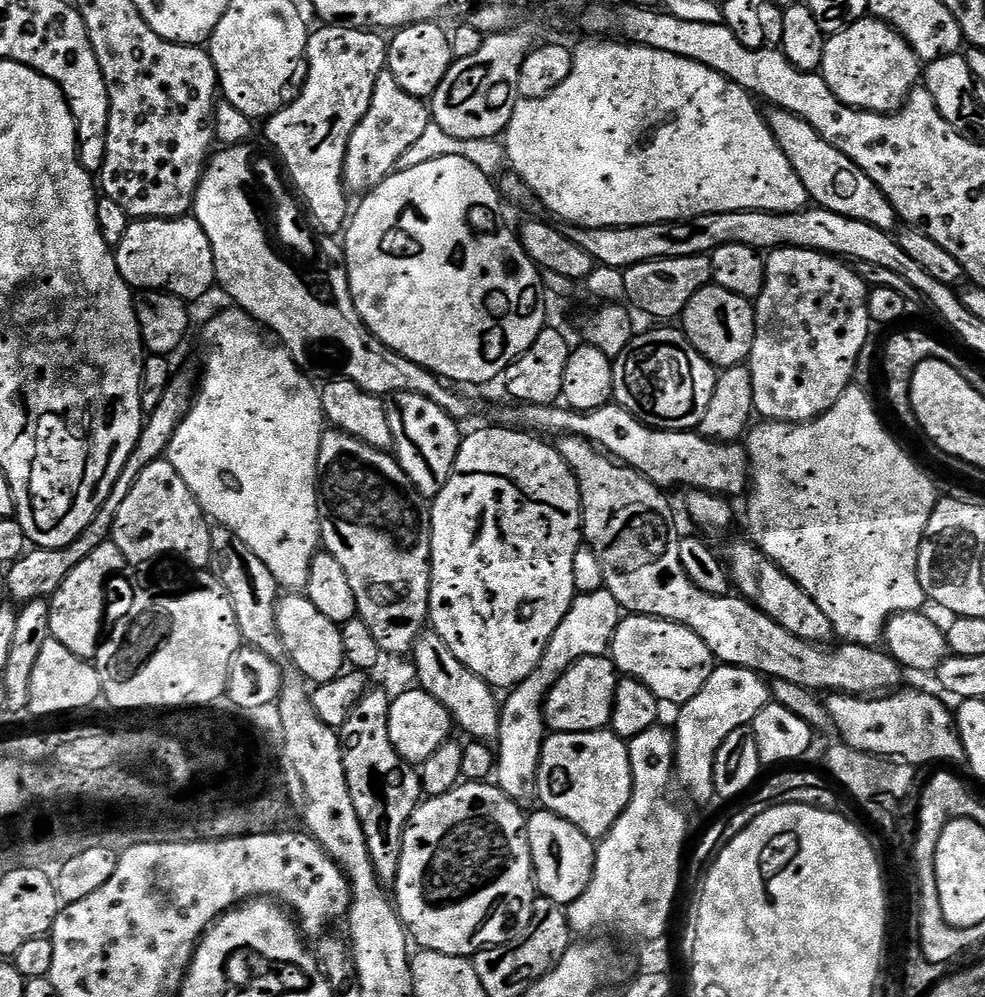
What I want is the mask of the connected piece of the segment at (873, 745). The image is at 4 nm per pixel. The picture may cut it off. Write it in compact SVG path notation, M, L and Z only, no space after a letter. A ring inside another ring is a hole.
M902 688L890 695L875 697L831 693L825 699L825 708L832 720L833 729L840 734L839 739L859 752L868 752L871 756L881 758L899 758L903 763L913 766L932 763L944 766L947 760L952 764L964 760L964 747L956 732L953 713L950 710L948 712L943 702L928 692Z

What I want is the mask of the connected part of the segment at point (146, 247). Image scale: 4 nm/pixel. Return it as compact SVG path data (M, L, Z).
M191 215L177 220L132 220L114 251L118 270L133 290L168 292L179 300L193 302L202 299L216 284L210 238Z

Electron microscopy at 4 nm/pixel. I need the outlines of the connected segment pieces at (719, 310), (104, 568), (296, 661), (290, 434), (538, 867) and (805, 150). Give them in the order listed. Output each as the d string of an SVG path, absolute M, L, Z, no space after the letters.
M715 286L703 288L690 298L682 313L683 320L684 337L717 370L738 368L747 361L756 333L756 309L749 297L730 294L730 290Z
M111 542L98 546L83 562L78 562L78 566L74 566L74 570L70 570L70 574L66 574L62 586L58 586L58 590L47 601L49 606L49 637L62 642L62 646L66 646L66 650L70 650L70 654L89 662L95 661L96 651L100 649L102 643L100 631L104 628L104 583L115 572L120 572L123 568L126 568L126 561L122 550L118 550L118 546Z
M284 594L276 601L276 625L282 638L285 657L297 668L305 681L319 686L336 680L345 671L344 647L342 646L341 625L330 622L326 614L314 606L304 594Z
M228 306L225 312L218 313L205 326L204 336L208 339L208 345L204 348L204 381L201 384L199 381L192 409L188 411L186 418L178 426L174 438L168 443L166 458L172 463L174 470L178 470L178 474L182 474L182 482L186 482L186 486L190 486L190 490L194 494L196 501L200 503L200 509L203 510L205 516L216 522L222 521L223 527L229 528L243 544L250 546L254 550L254 554L260 557L260 561L266 566L266 570L270 570L270 574L276 575L277 581L282 582L283 587L284 584L288 587L285 589L304 590L308 586L309 563L316 557L317 551L321 547L320 511L316 505L318 499L316 463L318 462L320 439L322 439L326 431L326 421L322 410L322 402L320 401L320 392L318 388L315 388L317 385L305 375L301 365L292 359L292 353L287 348L277 346L275 343L272 343L273 345L267 344L260 337L259 331L261 332L261 329L256 321L235 306Z
M547 810L539 811L533 811L526 820L536 886L543 899L567 906L581 896L586 886L590 886L590 878L596 865L597 845L589 836L582 834L578 826L566 822L566 818L556 816Z
M773 107L771 111L766 116L768 129L772 131L790 166L794 166L813 205L834 210L834 214L842 214L858 222L870 222L870 226L886 233L891 233L897 227L898 217L894 206L885 198L882 190L874 186L872 179L854 162L850 162L846 154L842 154L842 150L826 142L826 138L822 138L818 130L814 130L814 126L810 126L802 118L778 107Z

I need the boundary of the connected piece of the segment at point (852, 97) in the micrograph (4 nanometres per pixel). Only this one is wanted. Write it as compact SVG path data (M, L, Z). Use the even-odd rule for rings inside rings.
M865 18L855 20L825 39L819 75L846 106L887 114L895 112L917 87L922 76L922 62L889 24Z

